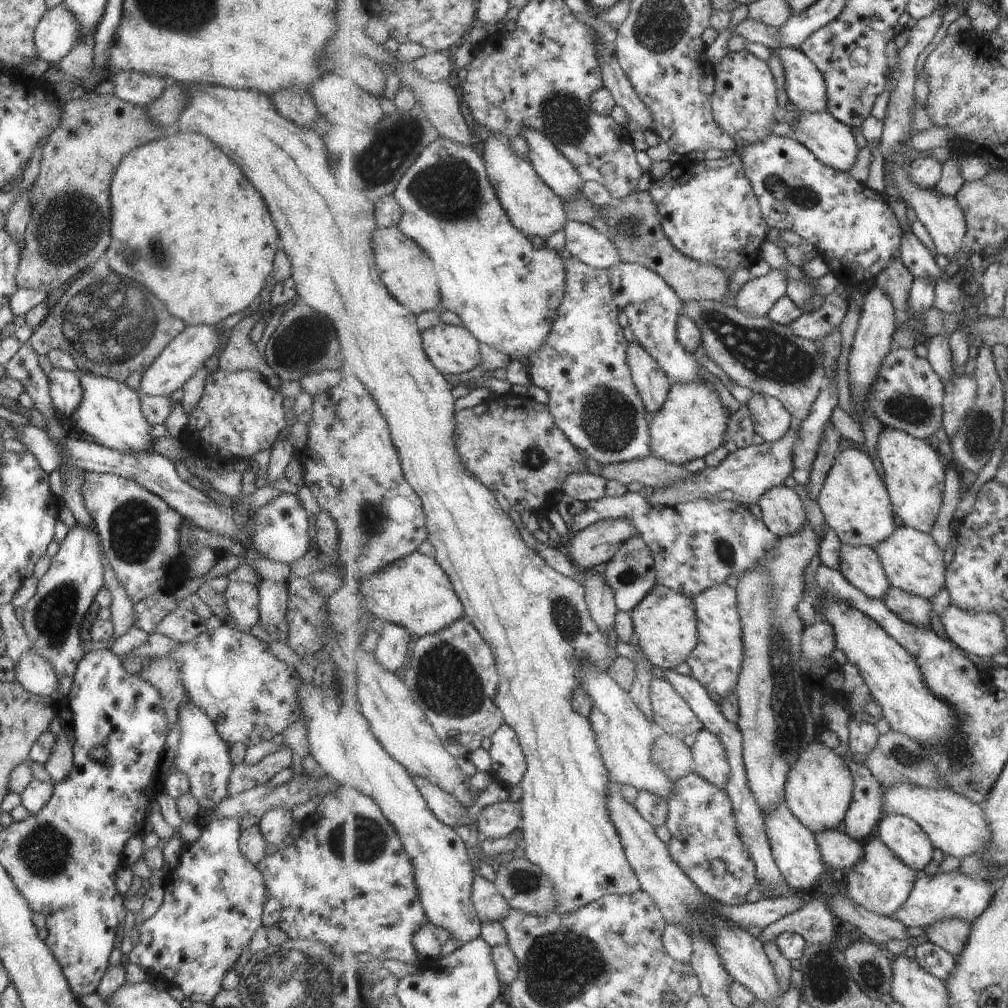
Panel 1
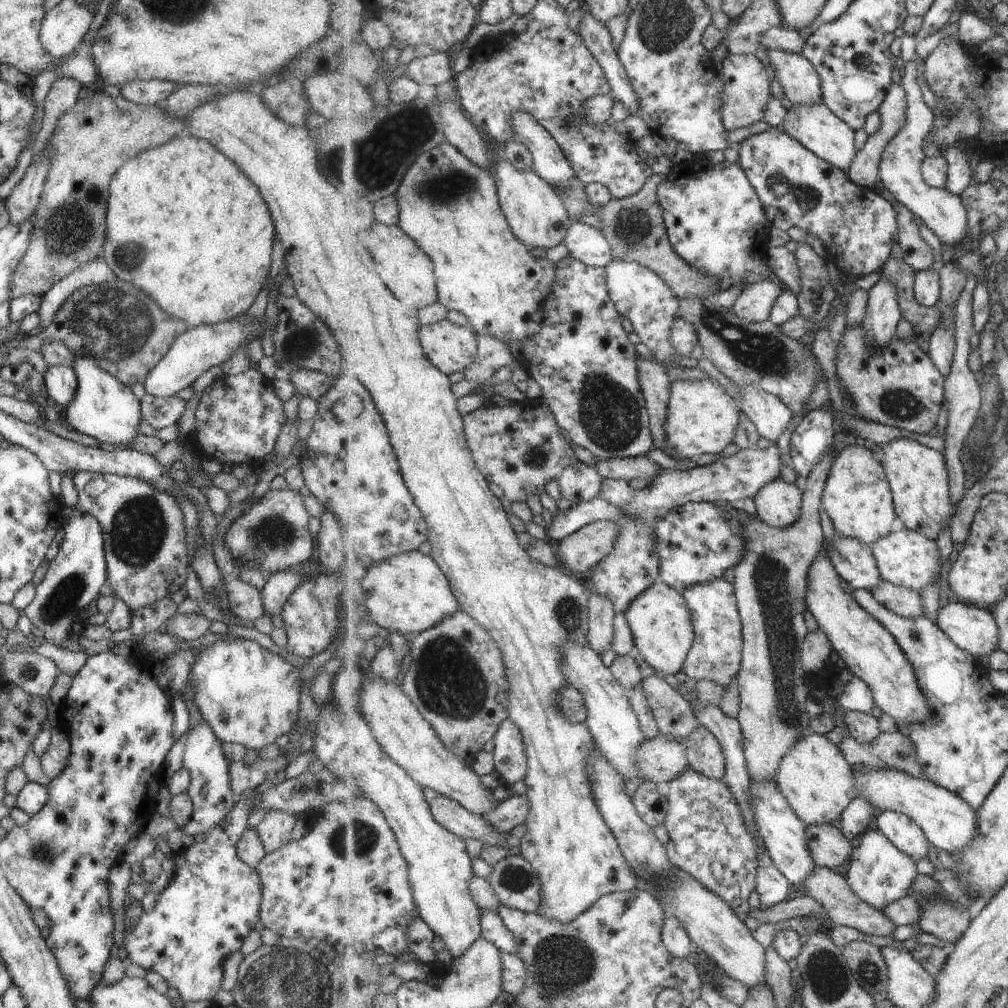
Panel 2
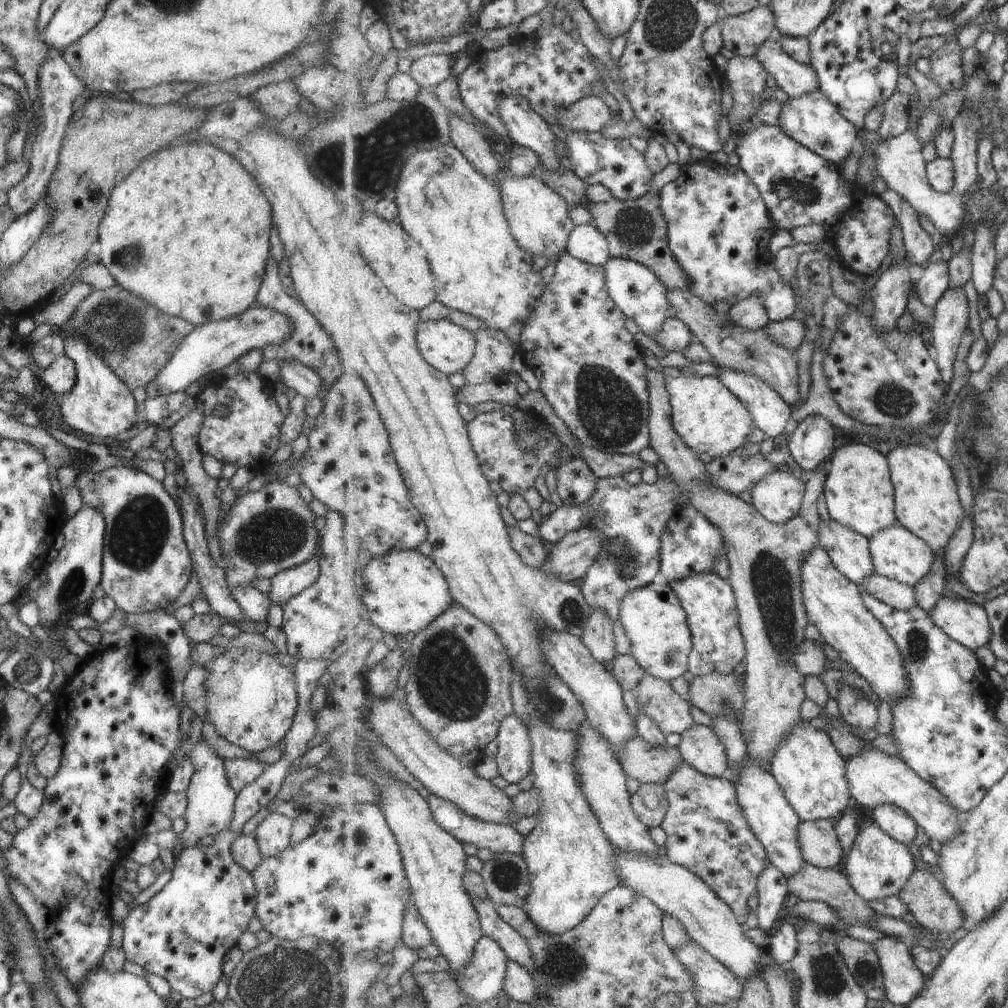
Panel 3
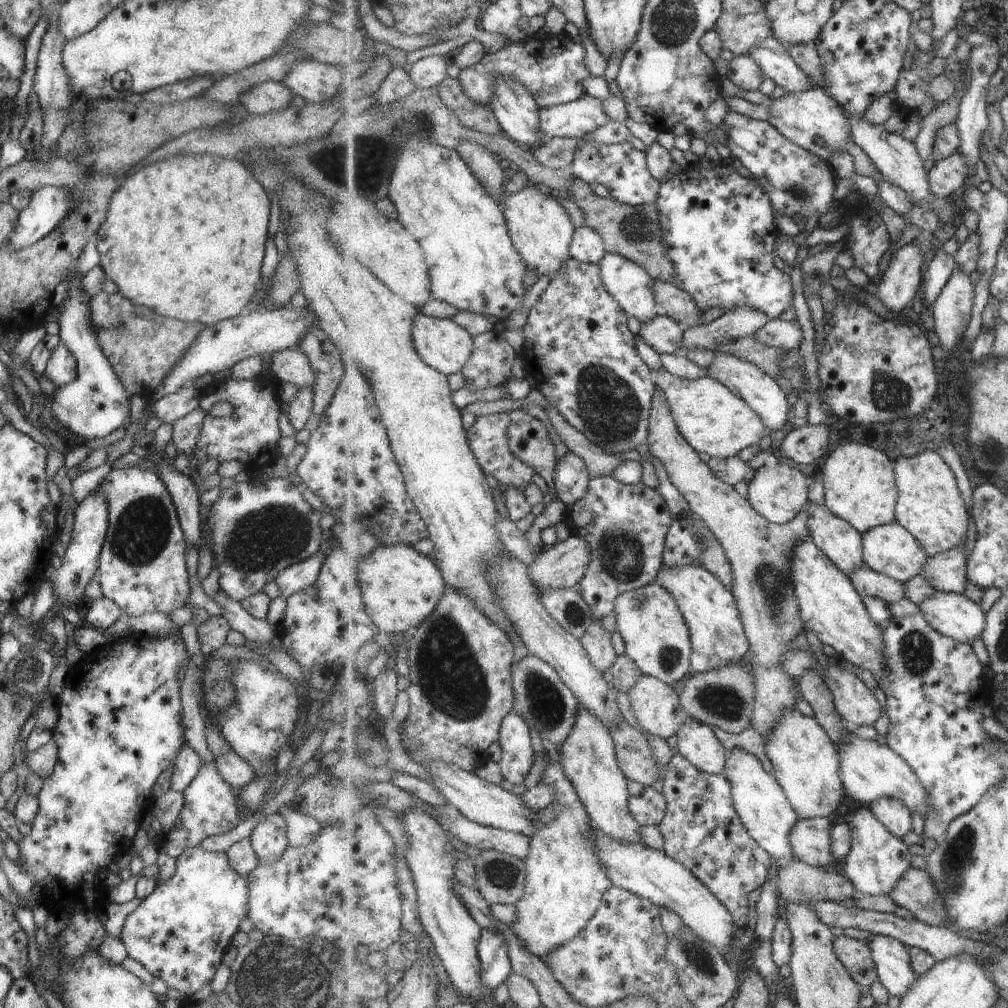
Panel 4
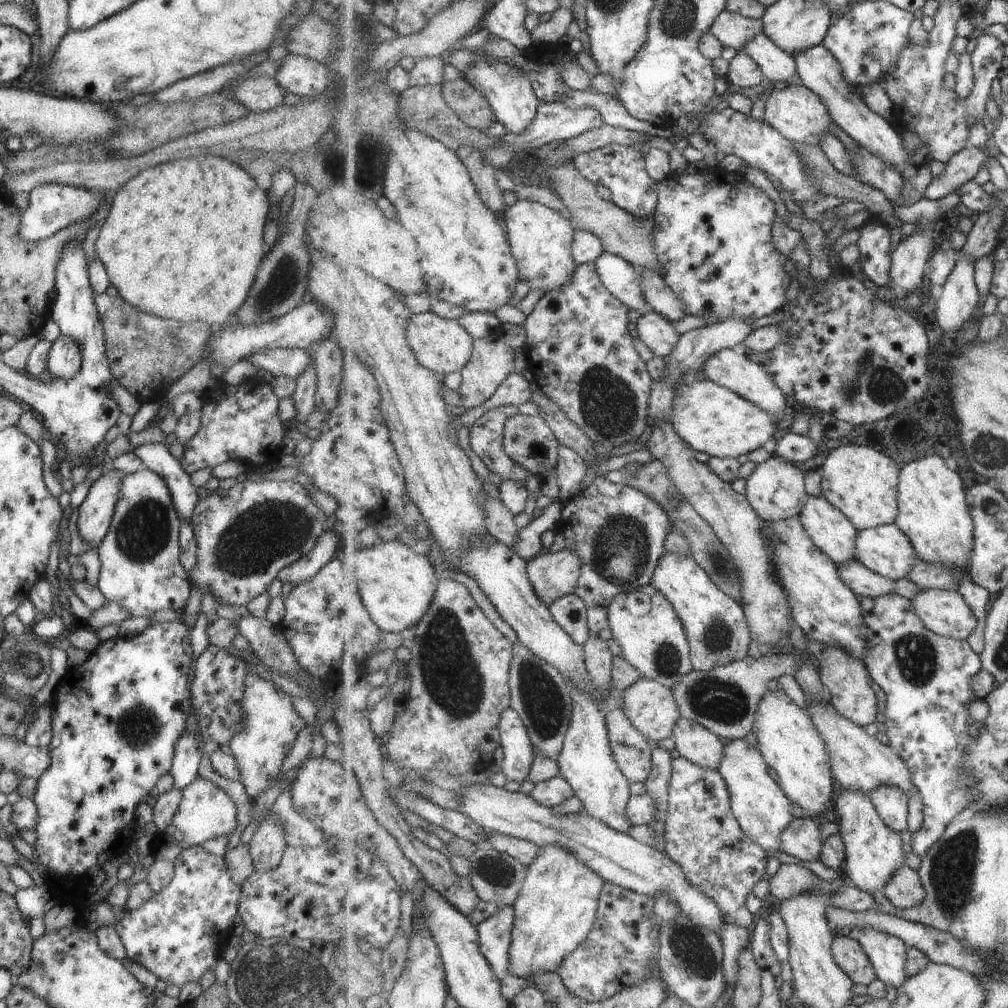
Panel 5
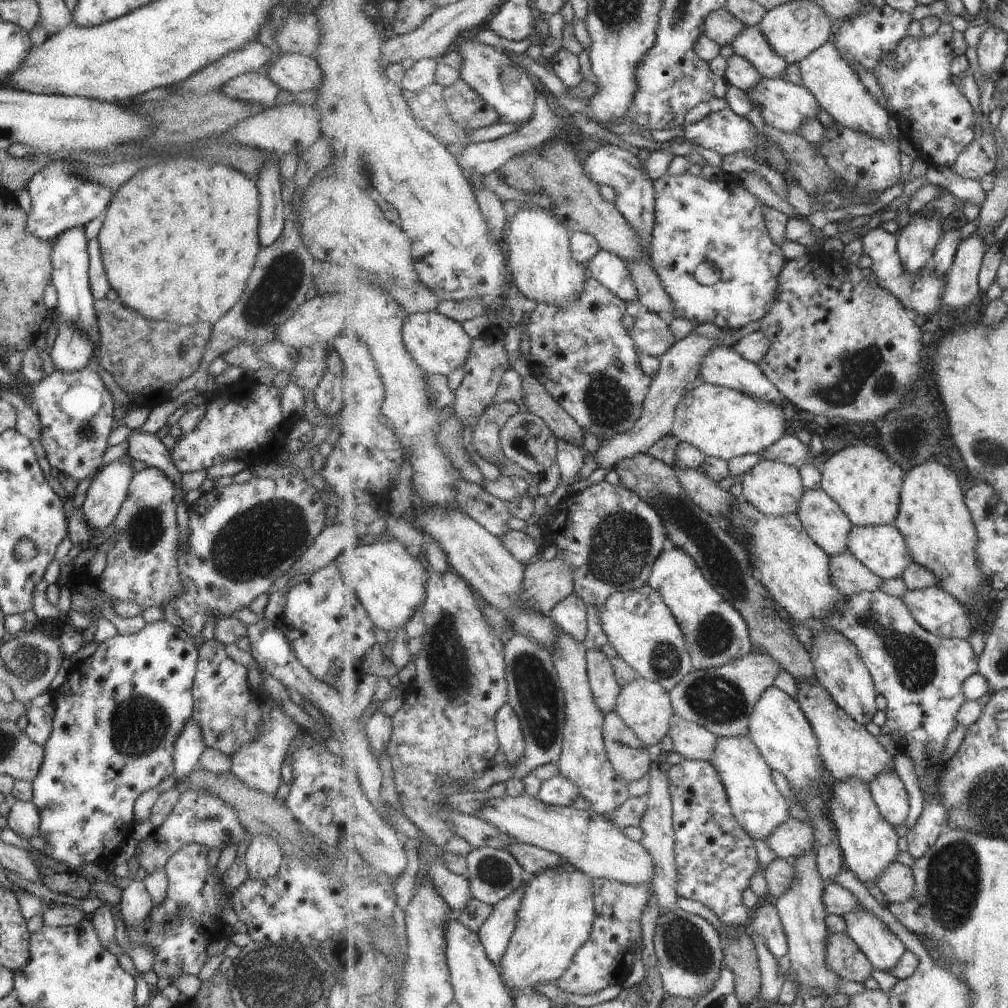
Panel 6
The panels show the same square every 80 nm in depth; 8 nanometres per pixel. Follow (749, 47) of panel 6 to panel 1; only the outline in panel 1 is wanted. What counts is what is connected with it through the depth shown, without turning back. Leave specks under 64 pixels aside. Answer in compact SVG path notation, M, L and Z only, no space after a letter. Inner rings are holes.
M777 49L776 54L784 67L788 99L801 111L829 111L827 84L819 68L799 49Z

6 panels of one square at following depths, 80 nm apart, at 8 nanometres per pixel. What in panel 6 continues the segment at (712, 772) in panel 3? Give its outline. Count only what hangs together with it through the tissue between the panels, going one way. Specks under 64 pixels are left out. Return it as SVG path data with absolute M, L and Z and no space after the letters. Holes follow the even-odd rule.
M675 714L668 734L673 742L676 759L712 761L716 754L717 737L704 726Z

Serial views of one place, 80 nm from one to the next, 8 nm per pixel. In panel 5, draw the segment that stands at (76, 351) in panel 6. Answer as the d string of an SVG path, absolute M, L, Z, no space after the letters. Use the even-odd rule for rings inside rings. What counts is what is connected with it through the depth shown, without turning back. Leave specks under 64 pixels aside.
M60 334L49 347L46 366L51 376L68 379L77 374L81 361L77 343Z

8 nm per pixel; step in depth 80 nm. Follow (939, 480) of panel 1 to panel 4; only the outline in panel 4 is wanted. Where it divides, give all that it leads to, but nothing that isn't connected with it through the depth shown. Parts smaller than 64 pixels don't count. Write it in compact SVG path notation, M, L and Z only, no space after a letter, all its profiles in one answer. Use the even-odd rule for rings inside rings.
M925 450L912 457L898 456L895 462L896 481L898 482L898 501L896 502L896 522L908 530L924 547L930 557L963 545L969 530L969 512L965 500L959 492L953 470L937 451Z

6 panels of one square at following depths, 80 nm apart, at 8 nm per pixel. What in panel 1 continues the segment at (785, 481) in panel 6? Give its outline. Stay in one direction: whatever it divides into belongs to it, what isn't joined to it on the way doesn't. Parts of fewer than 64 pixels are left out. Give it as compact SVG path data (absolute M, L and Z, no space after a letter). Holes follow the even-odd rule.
M784 485L772 488L761 496L757 505L763 522L779 538L797 534L807 526L807 512L792 488Z

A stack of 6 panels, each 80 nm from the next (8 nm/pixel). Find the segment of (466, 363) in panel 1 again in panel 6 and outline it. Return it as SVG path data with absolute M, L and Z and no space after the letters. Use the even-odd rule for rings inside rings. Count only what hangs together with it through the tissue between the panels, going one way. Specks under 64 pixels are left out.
M438 310L408 315L403 325L403 340L415 362L425 372L445 376L464 368L473 344L473 339L466 333L461 323L441 314Z

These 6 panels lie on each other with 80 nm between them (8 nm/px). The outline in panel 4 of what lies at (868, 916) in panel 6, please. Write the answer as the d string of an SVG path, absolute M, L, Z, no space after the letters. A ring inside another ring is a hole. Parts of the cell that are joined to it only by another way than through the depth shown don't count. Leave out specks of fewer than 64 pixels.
M873 935L873 938L867 937L863 941L871 947L879 981L890 996L901 1000L917 981L917 975L911 966L910 947L899 939L885 935Z

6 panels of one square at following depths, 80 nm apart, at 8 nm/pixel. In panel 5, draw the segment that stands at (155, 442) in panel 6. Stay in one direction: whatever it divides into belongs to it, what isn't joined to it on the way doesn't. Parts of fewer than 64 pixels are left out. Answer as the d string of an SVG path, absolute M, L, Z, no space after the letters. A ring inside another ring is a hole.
M143 443L131 451L139 458L142 466L155 472L169 489L173 506L180 519L188 521L193 507L199 500L195 487L189 483L189 475L181 468L163 443Z

